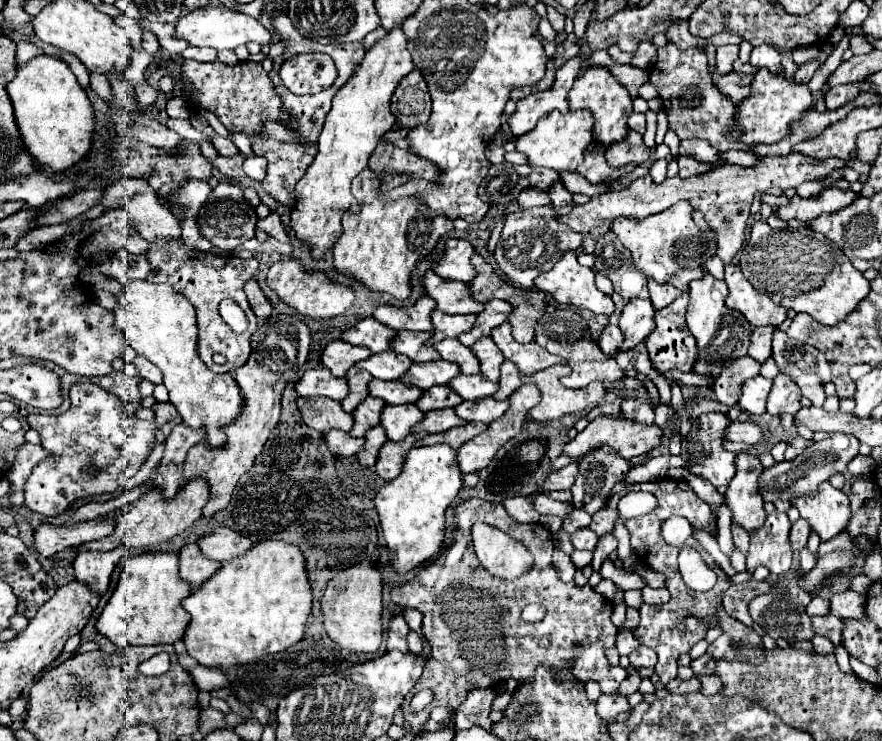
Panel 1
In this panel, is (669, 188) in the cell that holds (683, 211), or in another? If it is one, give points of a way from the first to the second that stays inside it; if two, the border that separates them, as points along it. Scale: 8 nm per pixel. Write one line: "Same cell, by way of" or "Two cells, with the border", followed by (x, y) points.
Two cells, with the border (642, 219), (663, 212), (663, 210), (671, 208), (671, 206), (680, 201), (689, 201), (694, 206), (694, 210)

